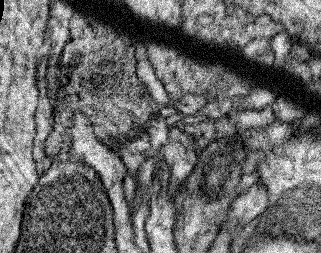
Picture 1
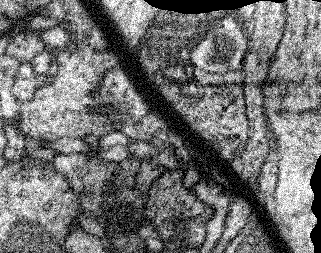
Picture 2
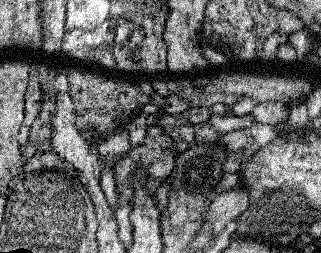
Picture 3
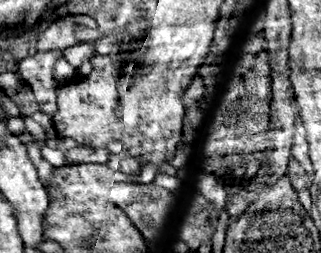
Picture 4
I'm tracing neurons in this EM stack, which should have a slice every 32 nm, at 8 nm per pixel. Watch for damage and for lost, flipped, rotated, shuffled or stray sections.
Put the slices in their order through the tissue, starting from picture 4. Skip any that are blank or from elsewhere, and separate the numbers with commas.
4, 2, 3, 1

